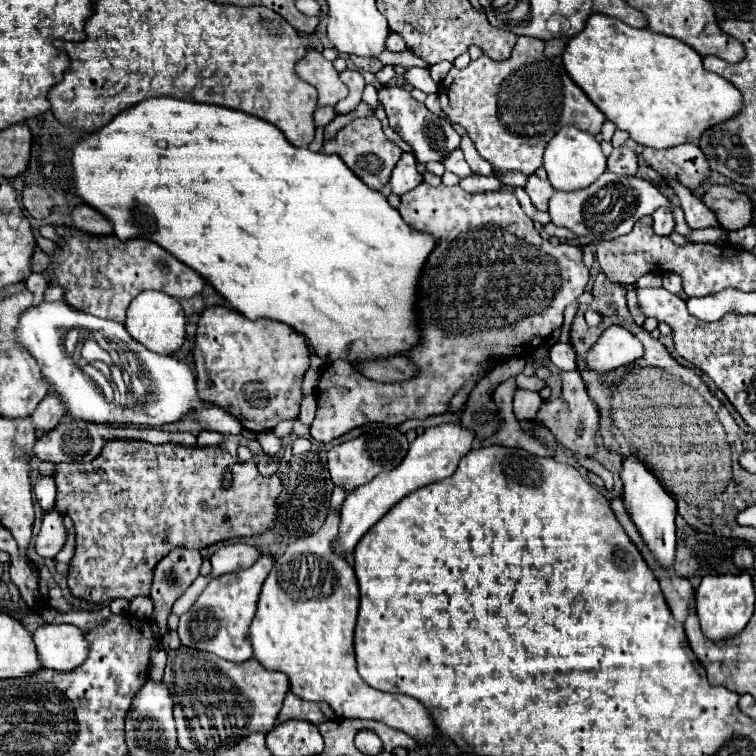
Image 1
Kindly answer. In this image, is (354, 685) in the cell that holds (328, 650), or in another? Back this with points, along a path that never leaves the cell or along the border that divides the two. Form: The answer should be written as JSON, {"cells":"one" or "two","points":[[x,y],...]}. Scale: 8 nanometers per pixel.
{"cells":"one","points":[[343,663]]}

